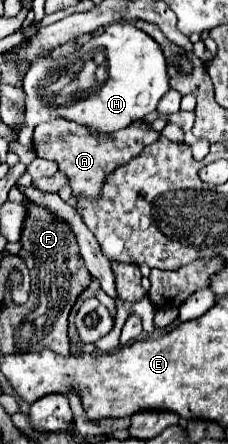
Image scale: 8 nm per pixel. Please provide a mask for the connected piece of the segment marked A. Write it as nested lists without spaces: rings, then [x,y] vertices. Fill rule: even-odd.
[[[55,119],[49,123],[41,123],[35,127],[33,133],[33,147],[37,157],[55,161],[59,165],[59,171],[63,171],[69,179],[69,187],[73,189],[73,195],[97,195],[101,191],[101,179],[109,175],[109,171],[115,171],[117,167],[129,163],[133,157],[141,153],[143,147],[157,141],[159,133],[149,129],[143,121],[133,123],[133,127],[127,127],[125,131],[117,131],[117,135],[97,135],[85,131],[85,127],[77,127],[77,123],[69,123],[65,119]]]

